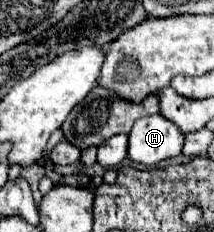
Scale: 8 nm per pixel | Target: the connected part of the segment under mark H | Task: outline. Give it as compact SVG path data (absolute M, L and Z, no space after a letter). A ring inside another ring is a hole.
M163 115L143 117L129 133L129 159L143 165L155 165L163 159L177 157L183 149L185 135Z

